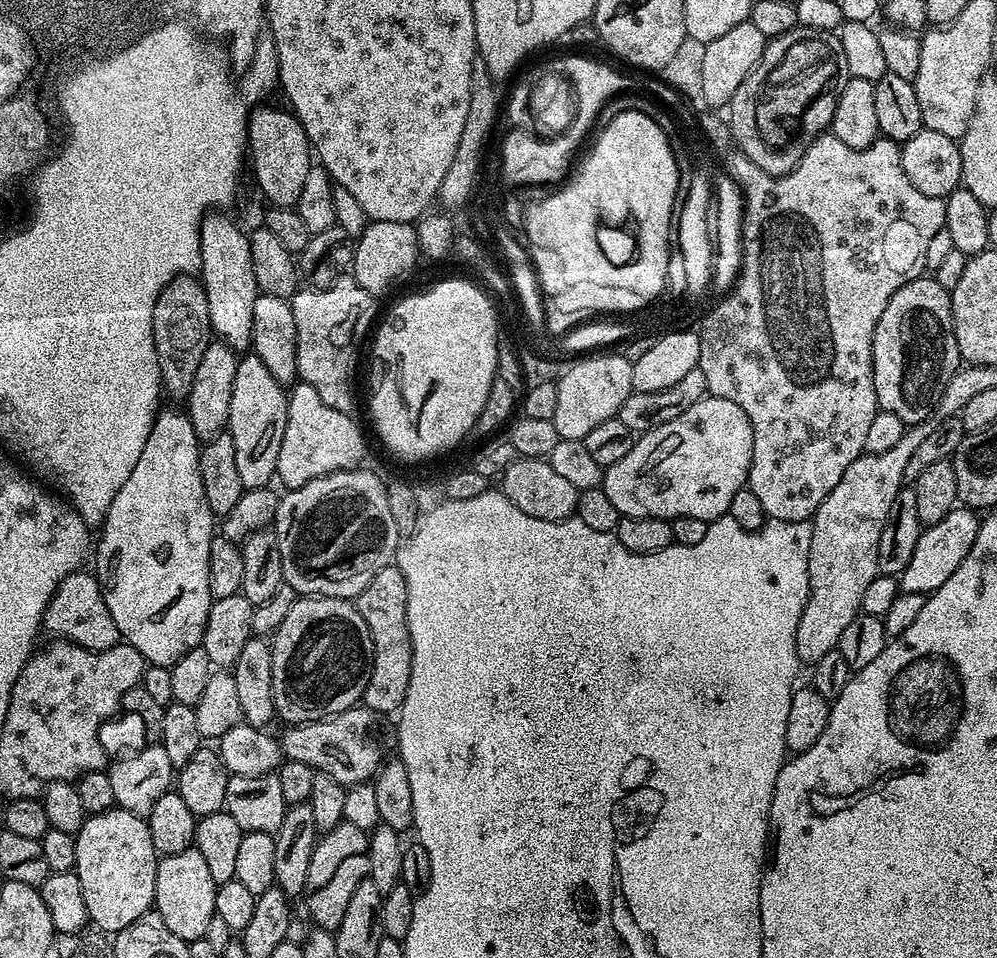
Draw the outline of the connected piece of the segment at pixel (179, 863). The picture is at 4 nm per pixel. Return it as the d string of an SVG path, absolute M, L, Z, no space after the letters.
M194 846L182 850L182 854L160 856L156 862L154 910L166 922L170 934L178 934L186 942L205 939L208 935L210 918L216 916L216 890L218 885L210 878L202 854Z

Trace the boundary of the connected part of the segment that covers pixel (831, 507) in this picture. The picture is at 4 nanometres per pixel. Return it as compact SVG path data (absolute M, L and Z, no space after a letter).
M928 422L909 427L902 434L898 446L893 449L882 454L869 452L850 462L846 474L838 478L838 486L834 486L834 490L826 494L822 506L818 506L810 521L810 594L796 631L796 653L801 665L815 666L825 654L837 651L846 626L850 626L850 622L854 622L854 618L861 615L862 593L870 586L870 582L874 582L874 578L880 575L878 542L882 542L882 530L886 526L886 518L890 518L890 506L894 506L894 498L898 498L905 483L906 464L910 462L910 458L914 458L914 452L918 450L918 446L922 446L922 442L926 442L932 430L933 425Z

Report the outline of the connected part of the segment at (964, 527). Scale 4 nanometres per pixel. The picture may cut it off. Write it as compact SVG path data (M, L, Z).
M957 506L942 518L942 522L927 525L918 538L918 546L914 546L914 555L906 562L906 570L898 577L901 592L923 592L931 594L938 591L942 582L962 566L962 558L970 554L970 546L974 546L974 538L978 538L981 517L971 508Z

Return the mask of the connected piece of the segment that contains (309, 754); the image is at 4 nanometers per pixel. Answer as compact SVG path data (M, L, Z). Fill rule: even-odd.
M363 706L347 708L332 716L329 720L315 720L309 724L297 724L285 727L284 736L279 737L280 751L287 759L306 762L306 766L315 768L317 773L329 775L334 782L367 785L380 771L382 755L380 744L368 733L378 720L377 713Z

